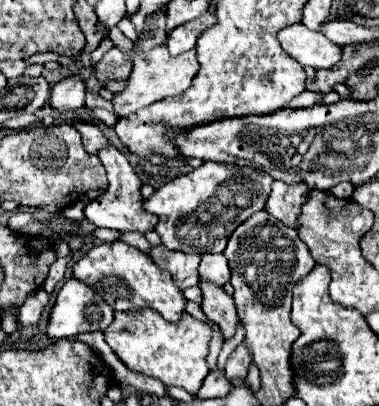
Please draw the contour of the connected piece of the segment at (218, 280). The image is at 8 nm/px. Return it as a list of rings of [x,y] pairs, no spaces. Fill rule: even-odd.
[[[203,254],[201,264],[199,264],[199,276],[201,276],[201,280],[223,286],[231,278],[227,258],[223,254]]]

